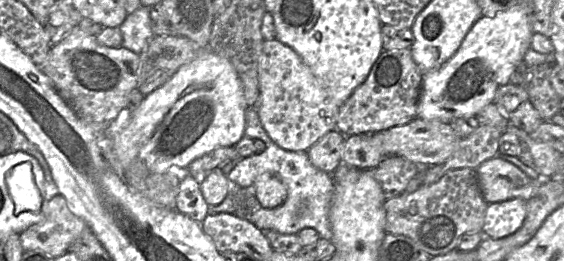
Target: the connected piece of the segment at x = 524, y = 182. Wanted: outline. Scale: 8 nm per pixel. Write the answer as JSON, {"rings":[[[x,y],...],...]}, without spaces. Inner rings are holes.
{"rings":[[[500,156],[483,162],[476,169],[476,174],[488,204],[514,198],[528,201],[538,193],[543,184],[542,178],[529,178],[520,168]]]}

